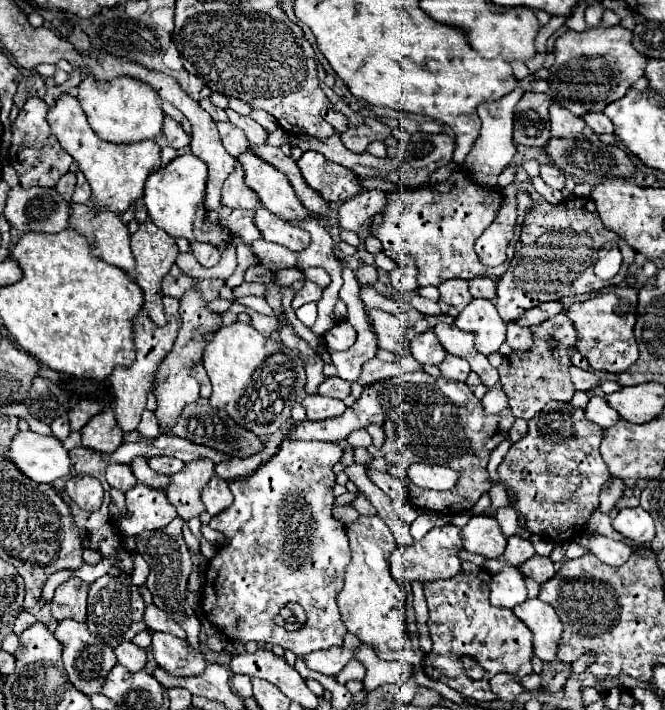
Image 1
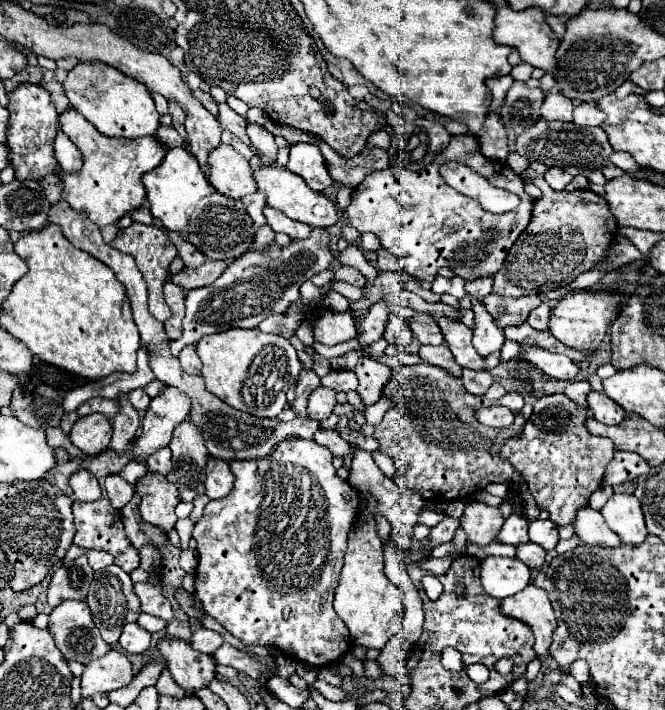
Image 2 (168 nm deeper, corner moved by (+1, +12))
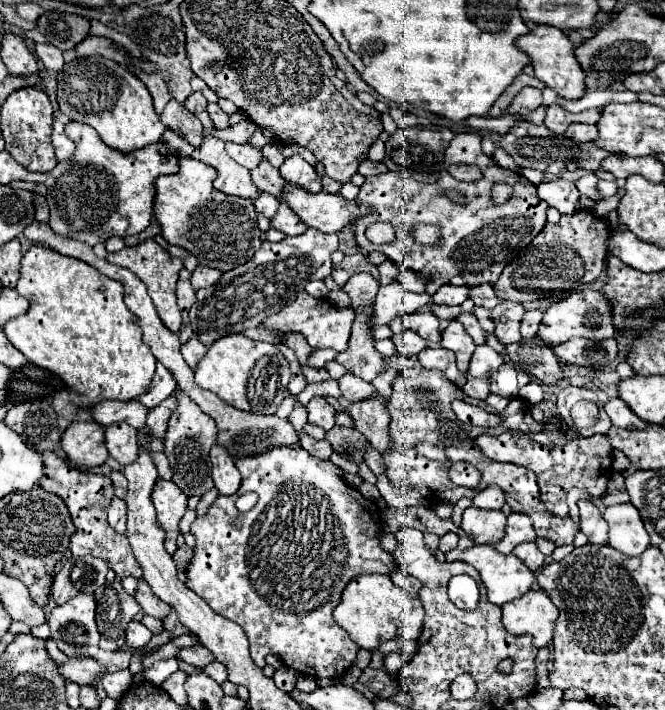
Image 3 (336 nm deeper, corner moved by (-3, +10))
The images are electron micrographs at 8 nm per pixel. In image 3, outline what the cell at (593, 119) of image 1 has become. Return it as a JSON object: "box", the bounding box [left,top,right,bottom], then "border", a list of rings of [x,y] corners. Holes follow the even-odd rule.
{"box":[563,124,597,144],"border":[[[571,124],[569,130],[563,136],[573,140],[575,144],[591,142],[591,140],[597,138],[597,126],[591,126],[591,124]]]}

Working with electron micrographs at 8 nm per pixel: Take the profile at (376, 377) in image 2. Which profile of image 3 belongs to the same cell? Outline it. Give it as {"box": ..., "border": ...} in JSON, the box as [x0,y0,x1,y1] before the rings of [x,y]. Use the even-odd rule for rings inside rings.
{"box":[347,396,393,454],"border":[[[375,396],[371,400],[353,402],[347,412],[351,414],[355,428],[369,440],[369,444],[379,452],[387,454],[393,450],[393,442],[389,438],[389,414],[385,410],[383,398]]]}

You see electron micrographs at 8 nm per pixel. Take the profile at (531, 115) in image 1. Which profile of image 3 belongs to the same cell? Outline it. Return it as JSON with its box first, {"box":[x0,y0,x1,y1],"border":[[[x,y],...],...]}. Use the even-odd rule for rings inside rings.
{"box":[507,88,543,116],"border":[[[523,88],[523,90],[513,98],[513,102],[509,104],[509,110],[507,110],[507,112],[525,116],[525,114],[537,110],[537,108],[541,106],[541,102],[543,102],[541,90],[537,90],[537,88]]]}

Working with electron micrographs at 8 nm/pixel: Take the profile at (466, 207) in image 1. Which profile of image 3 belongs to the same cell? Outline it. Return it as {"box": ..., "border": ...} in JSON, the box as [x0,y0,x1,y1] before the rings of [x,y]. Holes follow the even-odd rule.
{"box":[355,134,547,286],"border":[[[455,134],[449,150],[445,150],[445,160],[447,166],[451,164],[475,164],[483,170],[485,178],[479,182],[459,182],[449,176],[449,172],[443,172],[441,178],[435,184],[423,184],[411,178],[405,172],[387,172],[381,176],[367,176],[357,200],[361,204],[371,204],[373,212],[365,218],[359,218],[355,222],[355,240],[359,248],[367,252],[383,252],[389,260],[393,260],[399,268],[413,270],[425,278],[453,278],[461,276],[465,280],[465,286],[481,286],[481,284],[495,284],[497,278],[501,276],[501,268],[505,268],[517,252],[521,252],[529,242],[539,234],[545,224],[547,224],[547,204],[537,198],[537,188],[523,178],[517,172],[499,168],[491,156],[485,156],[479,152],[481,148],[481,136],[479,134]],[[493,182],[507,182],[513,186],[513,198],[505,202],[503,206],[493,206],[489,202]],[[455,188],[461,194],[467,196],[469,204],[467,206],[455,206],[441,194],[441,190]],[[375,222],[389,222],[395,228],[395,242],[375,246],[367,242],[365,238],[365,228],[375,224]],[[425,222],[425,224],[435,224],[441,228],[443,240],[439,246],[429,248],[421,246],[411,238],[413,224]]]}

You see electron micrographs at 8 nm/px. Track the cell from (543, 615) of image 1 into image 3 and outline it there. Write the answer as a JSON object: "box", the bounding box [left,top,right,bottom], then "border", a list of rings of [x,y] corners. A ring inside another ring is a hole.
{"box":[501,590,559,648],"border":[[[529,590],[519,600],[507,602],[501,610],[507,632],[515,636],[533,636],[533,644],[537,648],[545,648],[551,642],[559,610],[543,590]]]}

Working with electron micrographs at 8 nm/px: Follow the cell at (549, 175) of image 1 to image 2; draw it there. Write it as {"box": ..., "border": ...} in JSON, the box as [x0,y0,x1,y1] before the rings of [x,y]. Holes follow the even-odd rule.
{"box":[543,168,573,190],"border":[[[549,168],[543,178],[547,180],[547,184],[553,188],[553,190],[563,190],[571,180],[573,176],[569,172],[565,172],[563,168]]]}

